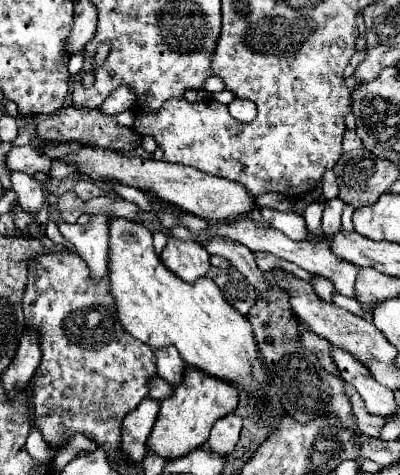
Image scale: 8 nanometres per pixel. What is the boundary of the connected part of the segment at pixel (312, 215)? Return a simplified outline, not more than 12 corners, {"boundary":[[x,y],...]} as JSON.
{"boundary":[[312,202],[304,220],[314,232],[322,232],[320,220],[324,202]]}

